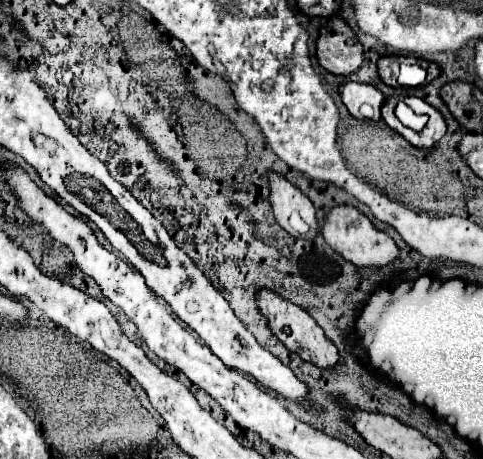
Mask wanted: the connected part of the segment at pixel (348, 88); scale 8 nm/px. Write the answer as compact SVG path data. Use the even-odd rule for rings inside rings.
M350 81L350 83L344 83L338 87L340 91L340 97L342 97L342 103L348 107L350 115L356 117L356 119L362 119L362 113L360 113L360 107L366 103L374 109L374 115L372 119L378 121L380 119L380 107L382 107L382 101L384 101L384 95L372 87L372 85L366 85L366 83L356 83L356 81Z

